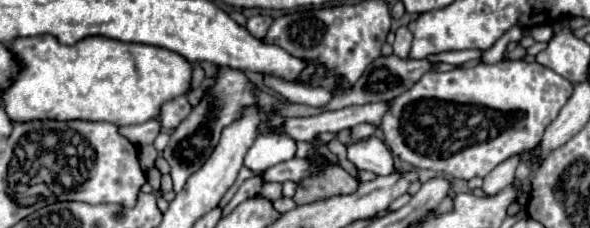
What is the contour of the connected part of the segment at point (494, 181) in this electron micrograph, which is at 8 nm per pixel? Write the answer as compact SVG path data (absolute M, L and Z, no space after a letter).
M513 156L513 160L505 160L501 162L497 168L493 168L487 176L485 176L485 182L483 182L483 192L485 194L497 194L501 192L501 188L509 186L513 180L515 180L515 168L519 164L519 156Z

